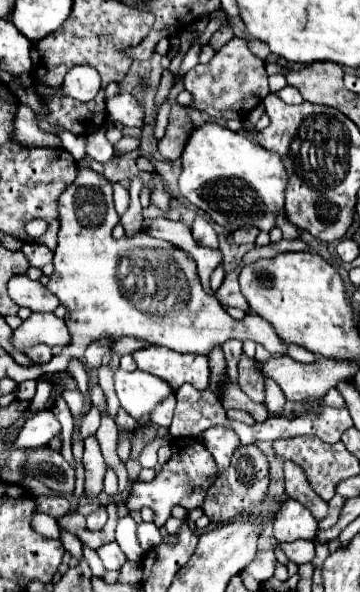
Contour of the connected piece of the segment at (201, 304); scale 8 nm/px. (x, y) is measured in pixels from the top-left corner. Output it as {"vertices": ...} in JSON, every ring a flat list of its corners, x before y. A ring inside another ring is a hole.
{"vertices":[[80,167,76,181,64,191,64,195,60,195,58,209,62,231,58,231,58,245,52,261,54,273,46,287,66,307,66,325,72,329,74,343,60,355,52,357,52,361,44,365,44,373,62,371,70,359,82,357,88,345,104,335,140,337,172,351,198,355,206,355,214,345,222,345,228,339,252,339,264,345,272,355,288,353,286,343,266,319,260,319,258,315,248,315,242,321,232,319,220,307,216,297,202,289,196,275,196,261,188,257,186,251,156,237,152,237,156,245,136,245,138,251,142,249,142,253,148,253,148,265,158,267,158,271,154,271,140,261,140,253,134,249,134,239,116,241,112,237,112,229,116,227,112,183,96,171],[150,249,156,249,156,253,152,255],[172,263,176,267,172,267],[166,267,172,273,164,275]]}

